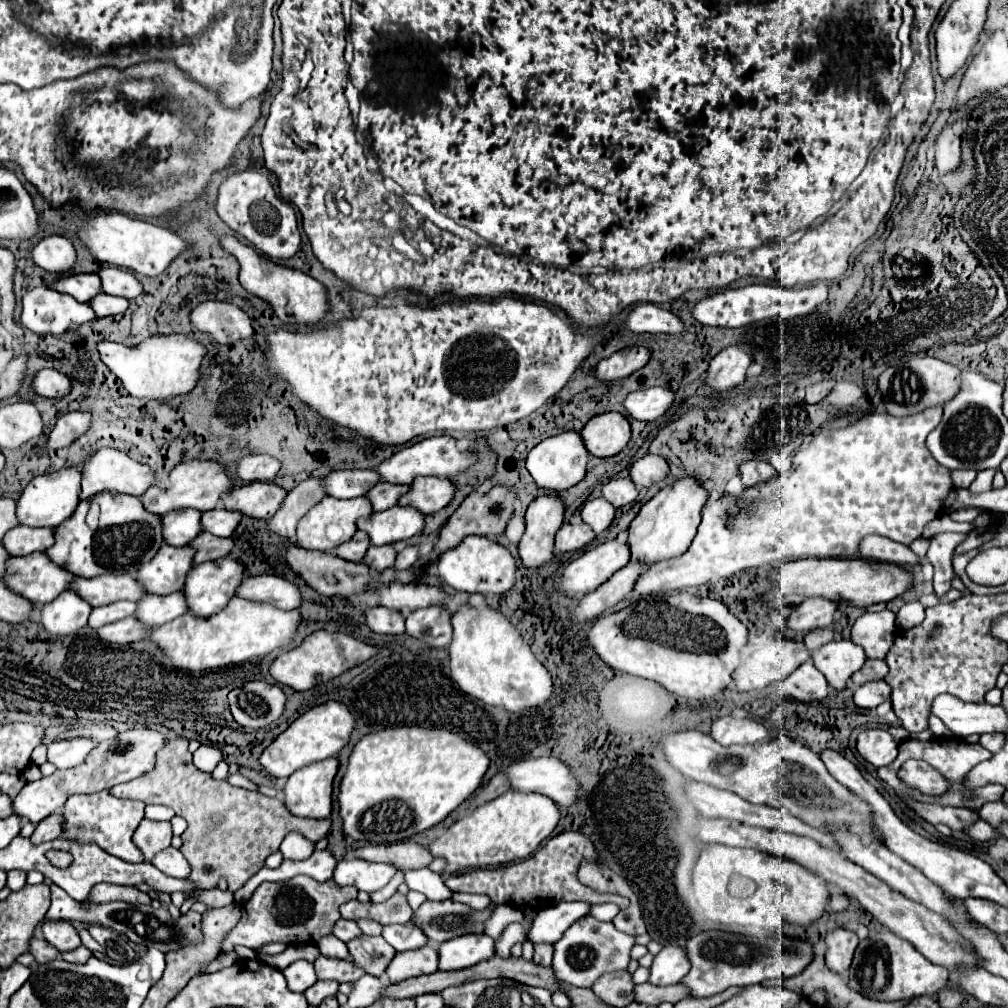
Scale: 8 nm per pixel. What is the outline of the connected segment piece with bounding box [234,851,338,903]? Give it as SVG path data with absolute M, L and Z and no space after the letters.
M314 851L312 857L304 859L304 861L284 859L278 869L268 869L268 867L260 869L244 887L240 887L234 893L234 899L236 899L236 903L246 903L260 883L292 879L294 875L308 875L316 881L328 881L328 879L332 879L336 863L338 861L334 859L334 855L330 851Z

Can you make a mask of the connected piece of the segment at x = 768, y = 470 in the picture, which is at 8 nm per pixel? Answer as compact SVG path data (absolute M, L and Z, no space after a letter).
M752 461L752 463L742 463L740 465L740 475L742 475L744 487L756 487L758 483L772 481L776 477L776 469L770 463Z

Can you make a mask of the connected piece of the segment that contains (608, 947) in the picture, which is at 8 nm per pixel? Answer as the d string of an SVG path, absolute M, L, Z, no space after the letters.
M586 915L578 919L560 941L554 943L552 967L560 981L574 987L592 987L600 975L628 967L634 943L636 941L632 935L618 931L610 921L604 923L594 919L592 915Z

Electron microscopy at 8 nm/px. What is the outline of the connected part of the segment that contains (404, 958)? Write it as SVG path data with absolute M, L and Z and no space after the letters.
M428 945L416 951L396 953L396 957L386 969L386 977L390 983L400 983L410 977L420 977L432 971L438 971L438 953L434 947Z

